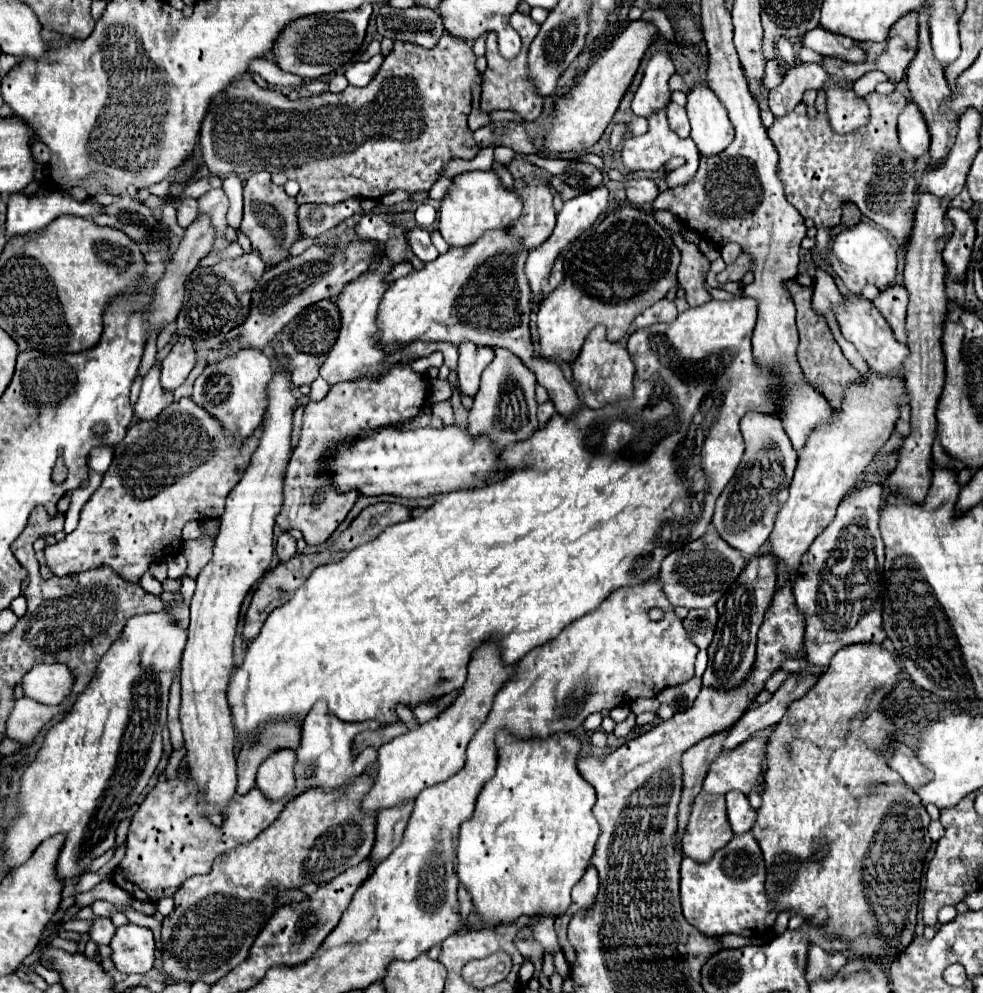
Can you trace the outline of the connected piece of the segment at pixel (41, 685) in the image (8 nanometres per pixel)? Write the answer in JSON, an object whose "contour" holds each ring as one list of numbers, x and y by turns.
{"contour":[[36,664,24,678,24,694,36,702,60,704,72,690,74,674,64,664]]}

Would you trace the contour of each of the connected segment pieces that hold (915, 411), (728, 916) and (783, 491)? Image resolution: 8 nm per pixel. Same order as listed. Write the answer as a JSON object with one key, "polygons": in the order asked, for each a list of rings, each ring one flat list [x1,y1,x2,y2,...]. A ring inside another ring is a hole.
{"polygons":[[[928,192,920,194,916,224,912,232,912,240,906,254,904,268,904,286,910,292,908,304,908,356,904,360,904,380,910,392,910,408,912,408,912,434,904,438,904,446,900,450,900,462,892,476,886,482,886,492,900,492,908,496,912,502,922,502,930,488,930,462,932,462,932,442,936,438,936,404,944,386,944,354,942,354,942,322,946,318,946,292,944,292,944,260,942,250,952,236,952,222,948,222,946,210,950,208,950,200,940,200]],[[752,832,734,836,724,848,720,848,708,862,694,862,684,856,680,868,680,900,682,912,700,932,708,936,740,934,754,936,766,930,768,914,774,912,776,904,768,902,766,894,766,866,762,850],[752,932,752,934,744,934]],[[748,412,748,416,740,422,740,430,746,442,746,452,736,476,716,502,712,524,720,538,732,548,744,552,746,556,756,556,774,530,776,514,788,498,788,486,796,468,796,452,792,452,792,442,784,432,782,422,768,414]]]}

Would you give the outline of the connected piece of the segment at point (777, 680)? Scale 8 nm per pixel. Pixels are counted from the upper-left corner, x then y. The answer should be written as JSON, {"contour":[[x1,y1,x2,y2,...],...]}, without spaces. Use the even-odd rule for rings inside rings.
{"contour":[[778,670,778,672,776,672,776,674,766,682,766,690,770,690,770,692,774,694,774,692,784,684,784,680,788,680,788,678,790,678,790,673]]}

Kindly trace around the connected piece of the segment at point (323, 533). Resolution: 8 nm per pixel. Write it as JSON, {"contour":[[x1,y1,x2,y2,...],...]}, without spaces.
{"contour":[[396,364,390,374,380,380,340,382,330,388,328,396,320,402,308,402,304,412,302,436,298,448,292,452,290,464,284,476,284,504,276,516,276,524,282,530,298,528,310,546,326,542,340,522,352,510,358,492,340,494,332,488,330,476,316,474,322,464,322,456,332,442,352,442,366,434,366,430,378,430,382,426,400,424,412,420,426,402,428,378,412,372,408,364]]}

